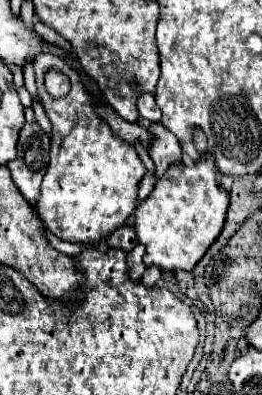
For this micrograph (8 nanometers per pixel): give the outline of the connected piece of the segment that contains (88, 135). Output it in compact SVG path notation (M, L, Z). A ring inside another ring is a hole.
M40 53L34 61L34 69L36 69L36 87L38 87L38 95L42 101L42 107L64 107L62 113L56 115L56 119L66 119L66 133L62 133L62 127L52 127L52 149L50 149L50 163L48 163L48 171L44 175L42 187L40 187L40 199L36 205L36 211L42 219L42 223L62 241L70 241L70 243L100 243L106 241L108 235L118 229L128 215L134 211L138 199L136 199L136 191L138 191L138 183L146 173L144 163L140 161L136 149L122 141L120 137L116 137L110 131L110 125L106 125L106 121L102 121L102 117L96 115L94 109L94 99L92 95L86 91L86 87L80 81L80 75L58 55L52 53ZM48 69L58 69L64 75L70 77L72 89L66 97L62 99L54 99L52 95L46 93L44 89L44 73Z

